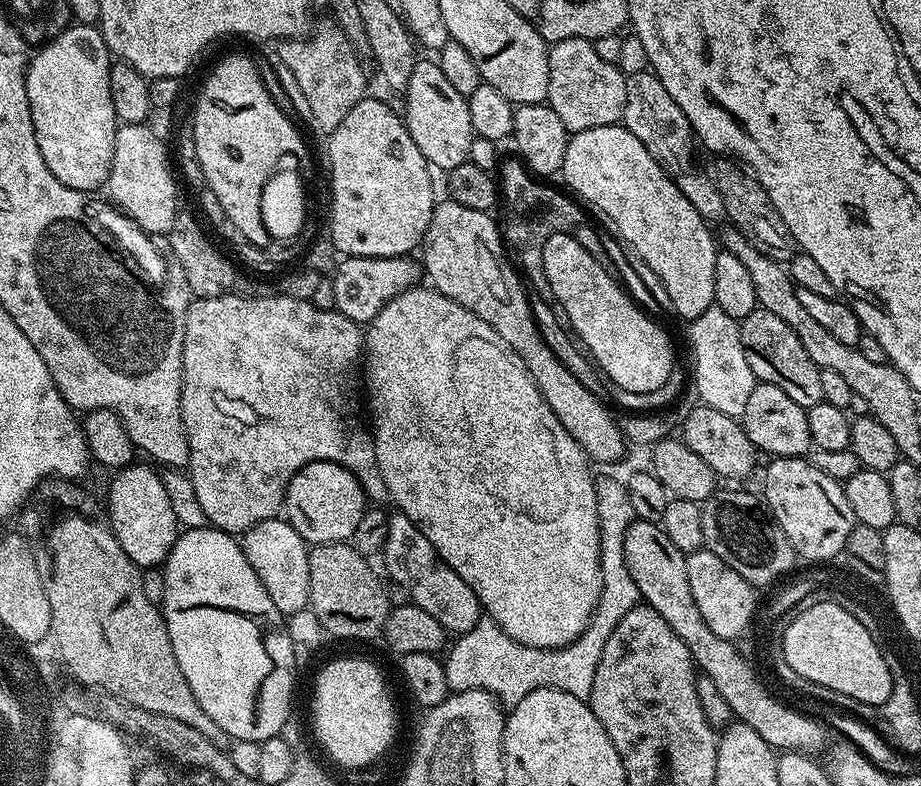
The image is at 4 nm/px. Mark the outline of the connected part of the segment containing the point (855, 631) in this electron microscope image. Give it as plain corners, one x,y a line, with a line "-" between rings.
833,602
826,604
809,603
804,613
795,613
782,632
784,658
789,666
802,676
808,684
816,684
835,693
837,697
845,696
848,700
857,700
860,704
881,706
891,694
892,678
887,669
882,652
870,636
870,631
848,613
842,605

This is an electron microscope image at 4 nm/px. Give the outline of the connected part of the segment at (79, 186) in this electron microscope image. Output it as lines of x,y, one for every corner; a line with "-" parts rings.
73,23
62,35
43,45
37,52
40,53
27,65
26,79
38,150
42,150
42,158
46,158
46,166
50,166
50,174
54,174
58,182
85,194
91,194
95,188
103,189
108,183
114,158
118,121
114,114
114,102
110,102
113,61
100,29
91,24

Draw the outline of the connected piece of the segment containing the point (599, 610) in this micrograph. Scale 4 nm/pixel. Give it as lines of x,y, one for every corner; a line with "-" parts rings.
597,475
595,481
600,519
600,569
604,588
600,591
596,609
592,611
592,623
577,640
566,646
535,648
514,642
514,638
510,638
510,634
506,634
493,620
483,618
472,630
457,635
443,657
446,682
452,692
486,690
501,705
511,706
522,702
522,698
534,690
553,688
566,690
566,694
574,694
574,698
588,701
594,686
594,670
598,670
598,658
602,658
602,650
606,650
606,641
610,634
614,634
614,626
618,626
618,622
622,622
622,618
626,618
626,614
641,603
638,586
634,586
634,578
630,578
630,570
626,570
624,538
632,521
637,519
634,506
630,506
627,487
612,476

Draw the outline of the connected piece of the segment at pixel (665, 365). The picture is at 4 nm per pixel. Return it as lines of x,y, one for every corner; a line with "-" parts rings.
572,232
550,234
546,246
542,246
542,266
544,284
552,291
554,299
560,303
564,316
576,336
588,347
596,364
624,391
624,394
646,394
665,387
672,376
672,340
655,324
653,317
637,304
622,287
616,276
611,276
601,262
595,261
576,240

